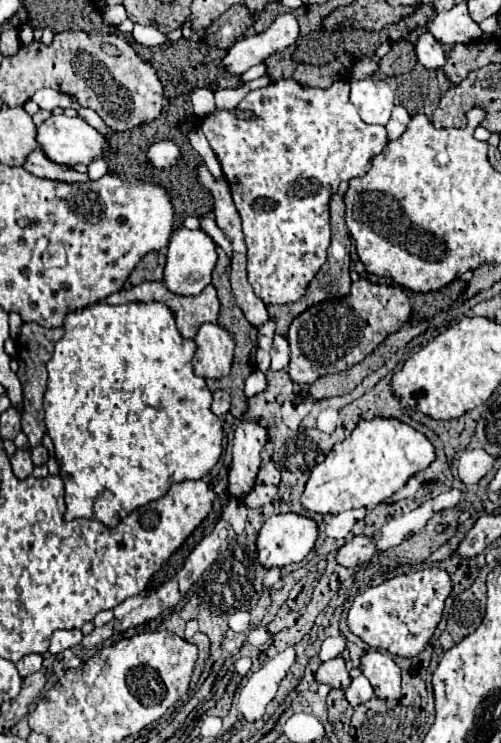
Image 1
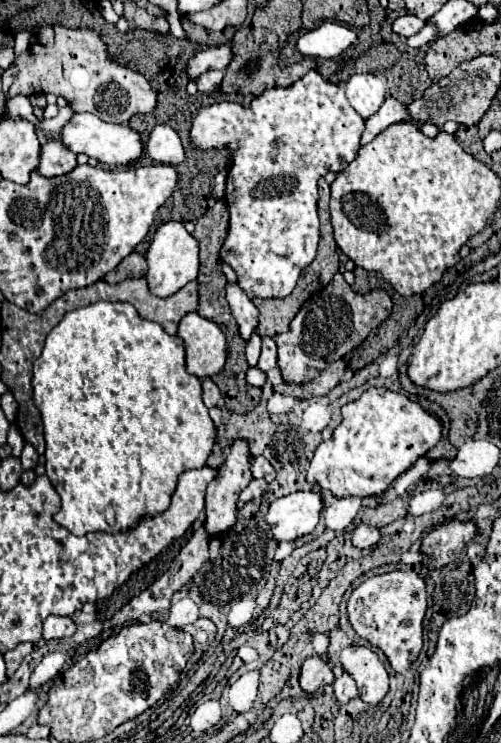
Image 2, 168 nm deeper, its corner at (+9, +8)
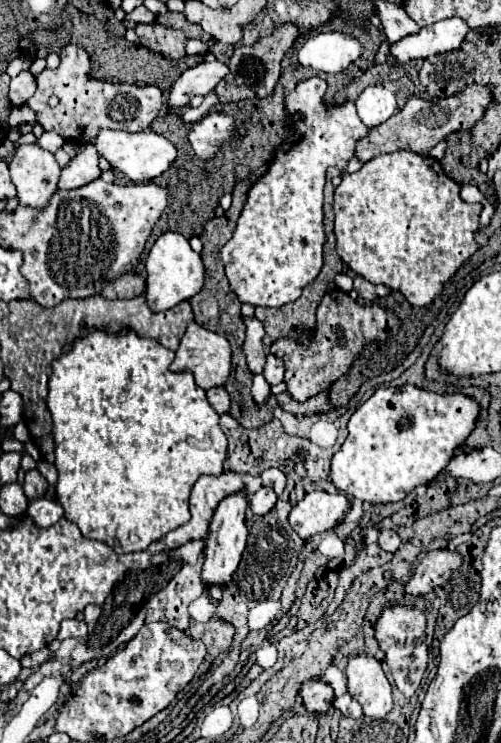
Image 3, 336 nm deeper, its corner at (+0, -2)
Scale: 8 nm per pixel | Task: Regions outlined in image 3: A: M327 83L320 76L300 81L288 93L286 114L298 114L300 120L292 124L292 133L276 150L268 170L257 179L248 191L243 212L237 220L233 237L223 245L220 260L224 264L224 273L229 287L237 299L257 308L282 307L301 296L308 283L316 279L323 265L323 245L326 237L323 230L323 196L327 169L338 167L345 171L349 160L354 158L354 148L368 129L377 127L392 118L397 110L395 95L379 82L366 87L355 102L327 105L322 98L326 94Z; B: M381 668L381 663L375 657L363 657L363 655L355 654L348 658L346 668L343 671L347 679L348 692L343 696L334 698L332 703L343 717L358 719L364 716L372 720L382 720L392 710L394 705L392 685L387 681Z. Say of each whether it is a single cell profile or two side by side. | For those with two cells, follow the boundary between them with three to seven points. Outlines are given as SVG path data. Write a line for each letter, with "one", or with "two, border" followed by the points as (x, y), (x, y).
A: two, border (355, 102), (356, 113), (368, 128)
B: two, border (348, 691), (358, 702), (364, 715)

